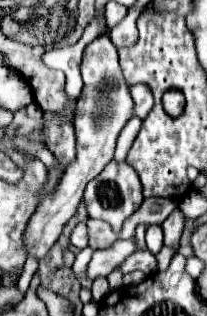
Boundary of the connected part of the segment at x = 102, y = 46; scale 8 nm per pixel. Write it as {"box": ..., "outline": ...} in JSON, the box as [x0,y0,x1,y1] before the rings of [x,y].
{"box":[26,33,134,259],"outline":[[[108,33],[100,35],[90,45],[86,45],[80,71],[84,79],[84,89],[80,93],[76,119],[74,119],[76,159],[64,169],[54,191],[48,197],[44,197],[44,201],[38,205],[38,211],[32,215],[26,231],[28,253],[38,259],[42,259],[48,253],[48,249],[58,241],[62,227],[76,213],[76,207],[82,201],[86,183],[94,179],[102,171],[102,167],[112,161],[118,133],[134,115],[134,101],[130,97],[128,85],[124,83],[124,77],[118,65],[118,51],[110,41]]]}

